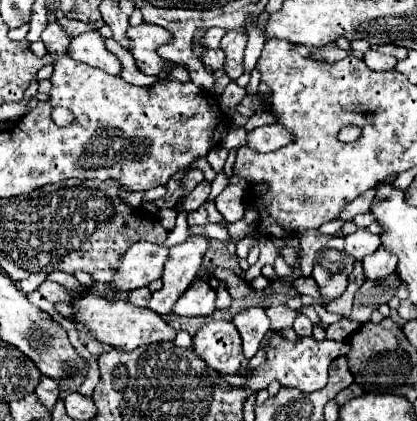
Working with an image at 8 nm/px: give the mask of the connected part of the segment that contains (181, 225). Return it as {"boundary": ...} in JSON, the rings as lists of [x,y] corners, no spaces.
{"boundary":[[[181,200],[177,202],[175,210],[179,212],[179,216],[177,216],[177,226],[169,232],[167,240],[163,242],[163,246],[167,246],[167,248],[171,248],[171,246],[175,246],[175,244],[183,244],[183,240],[187,240],[187,236],[191,236],[191,232],[189,232],[189,224],[185,222],[185,220],[187,220],[187,214],[181,212]]]}

